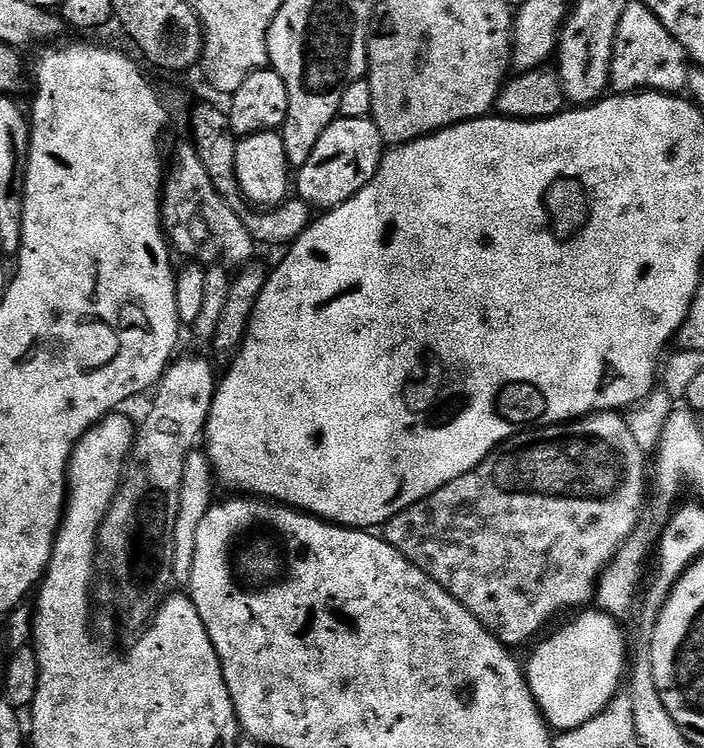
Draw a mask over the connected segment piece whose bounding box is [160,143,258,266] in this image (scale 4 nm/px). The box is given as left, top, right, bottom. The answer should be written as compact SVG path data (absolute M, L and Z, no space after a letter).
M191 143L177 150L176 161L173 164L171 161L167 169L160 197L160 222L169 245L201 266L216 266L221 262L228 266L243 266L258 251L258 245L250 230L246 230L242 218L238 218L222 194L214 190L214 182L210 182L210 174L206 174L206 166L202 166L202 158L198 158Z

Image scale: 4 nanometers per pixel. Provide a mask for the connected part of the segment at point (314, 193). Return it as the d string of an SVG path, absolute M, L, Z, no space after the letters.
M338 118L333 124L323 125L312 153L304 160L300 173L295 173L294 188L299 199L316 210L331 210L345 204L358 190L374 178L384 159L386 145L378 126L370 118Z

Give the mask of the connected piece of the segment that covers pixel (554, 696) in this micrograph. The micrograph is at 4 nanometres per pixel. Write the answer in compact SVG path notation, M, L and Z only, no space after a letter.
M581 611L577 620L562 625L549 640L541 639L526 663L536 705L549 725L560 732L582 726L604 711L621 691L620 683L625 683L630 668L629 637L620 629L621 621L606 611L595 611Z

